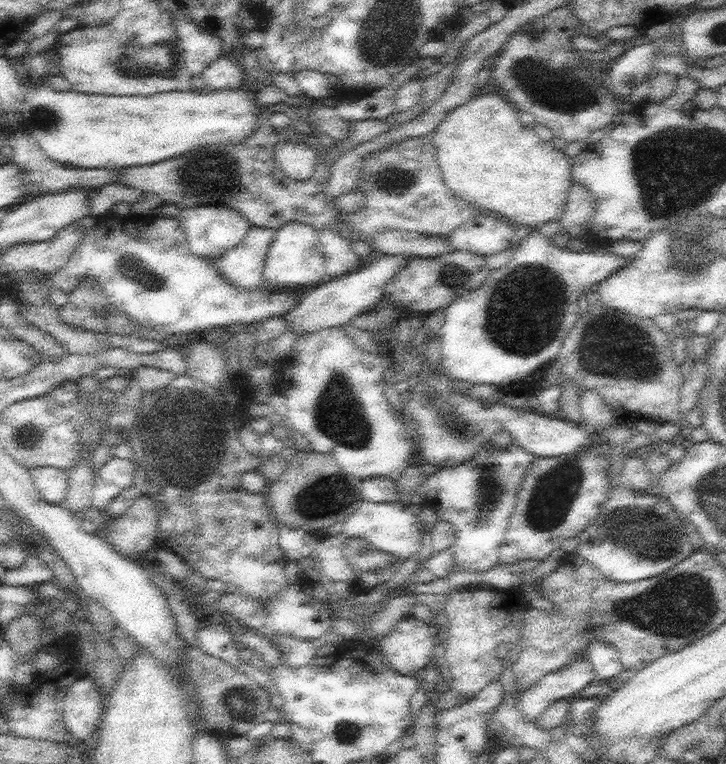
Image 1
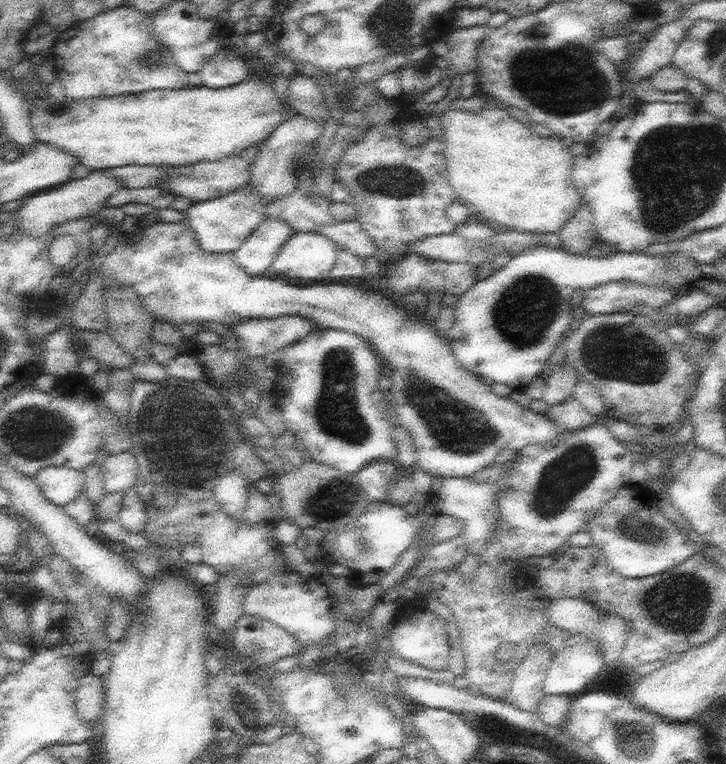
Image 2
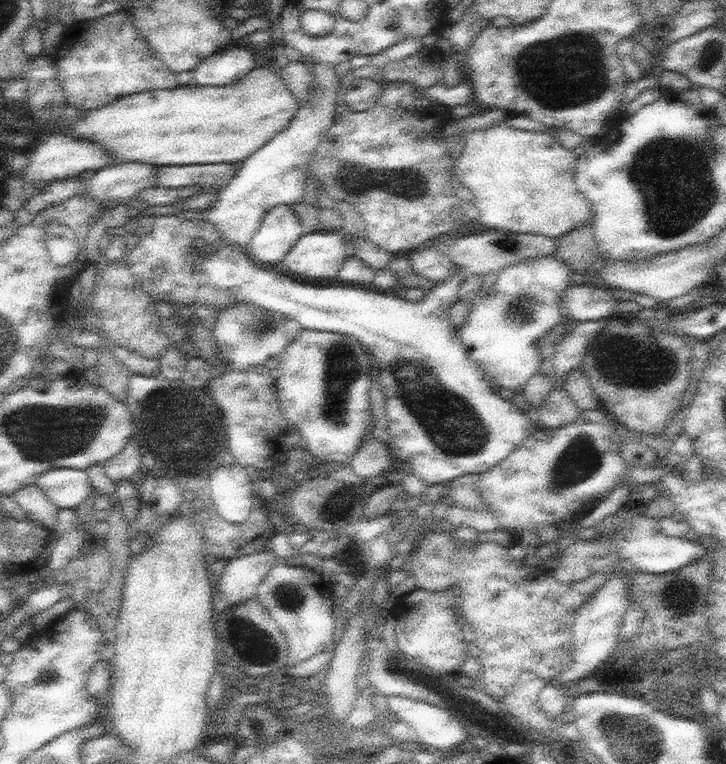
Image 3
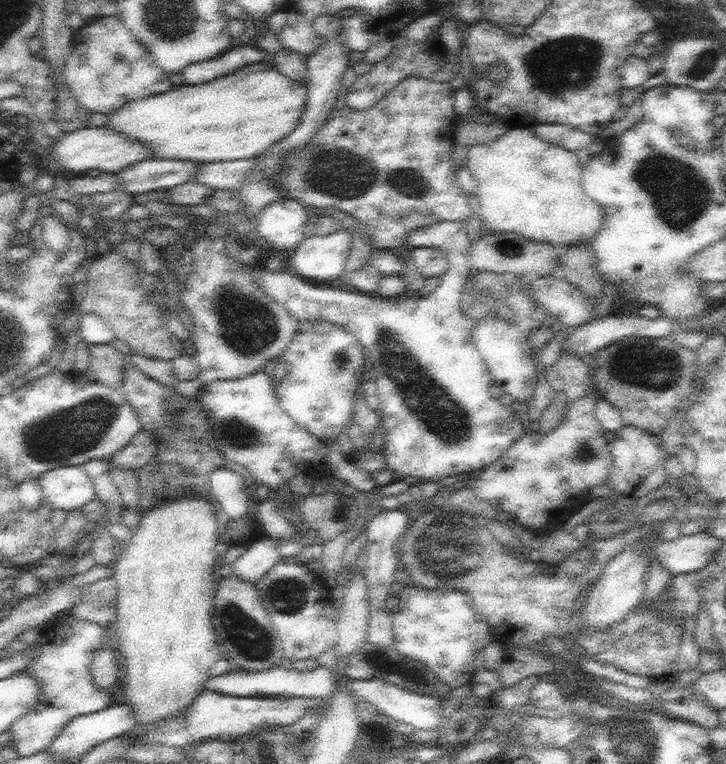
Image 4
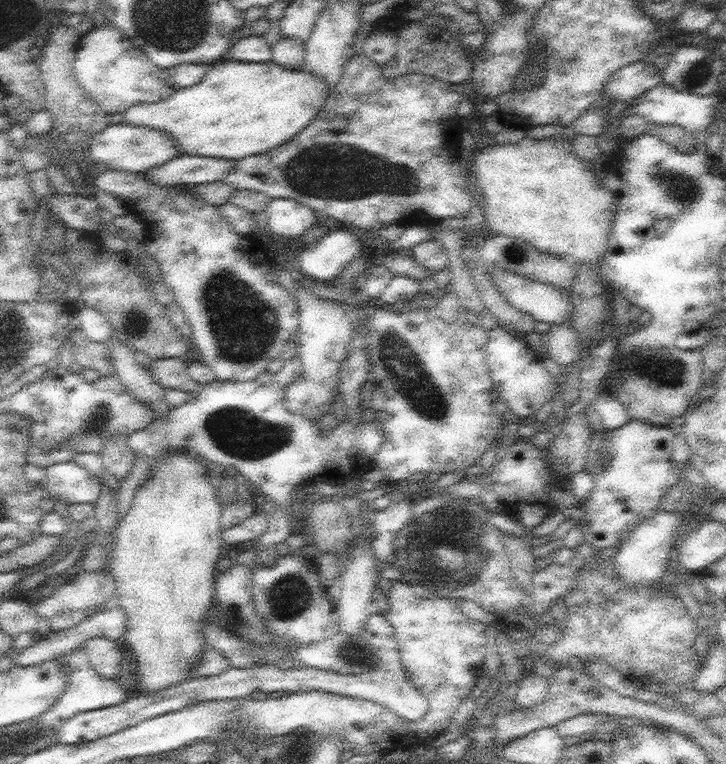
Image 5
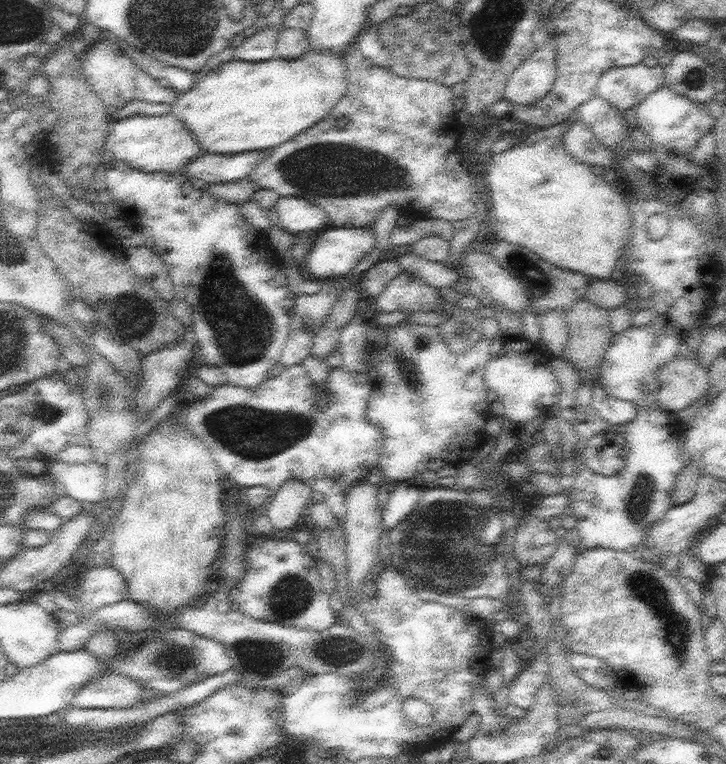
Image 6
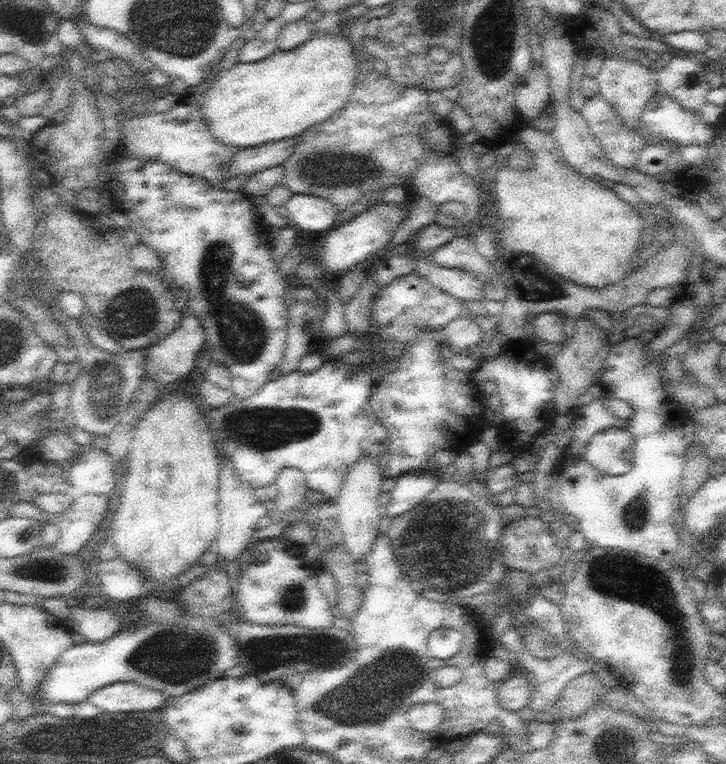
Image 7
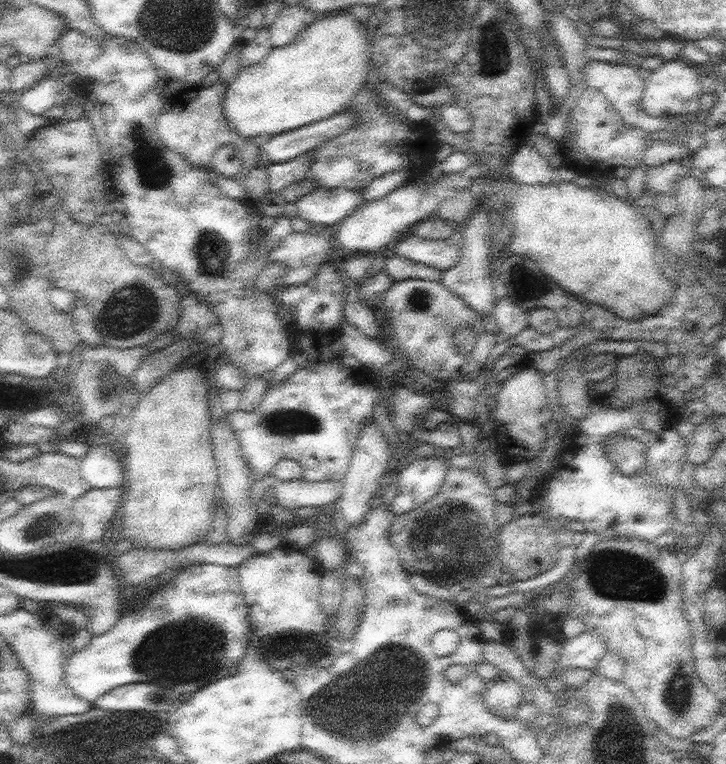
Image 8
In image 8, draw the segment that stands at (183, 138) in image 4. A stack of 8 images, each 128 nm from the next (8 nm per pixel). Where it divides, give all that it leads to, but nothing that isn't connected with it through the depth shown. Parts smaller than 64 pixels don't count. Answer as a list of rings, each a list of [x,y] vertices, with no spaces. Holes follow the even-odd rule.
[[[349,10],[337,11],[336,15],[326,12],[322,19],[302,30],[290,44],[273,48],[264,60],[241,68],[236,78],[226,82],[222,108],[228,126],[244,138],[267,139],[324,118],[329,119],[346,110],[356,93],[364,86],[370,66],[373,65],[371,56],[366,25],[356,21]]]

